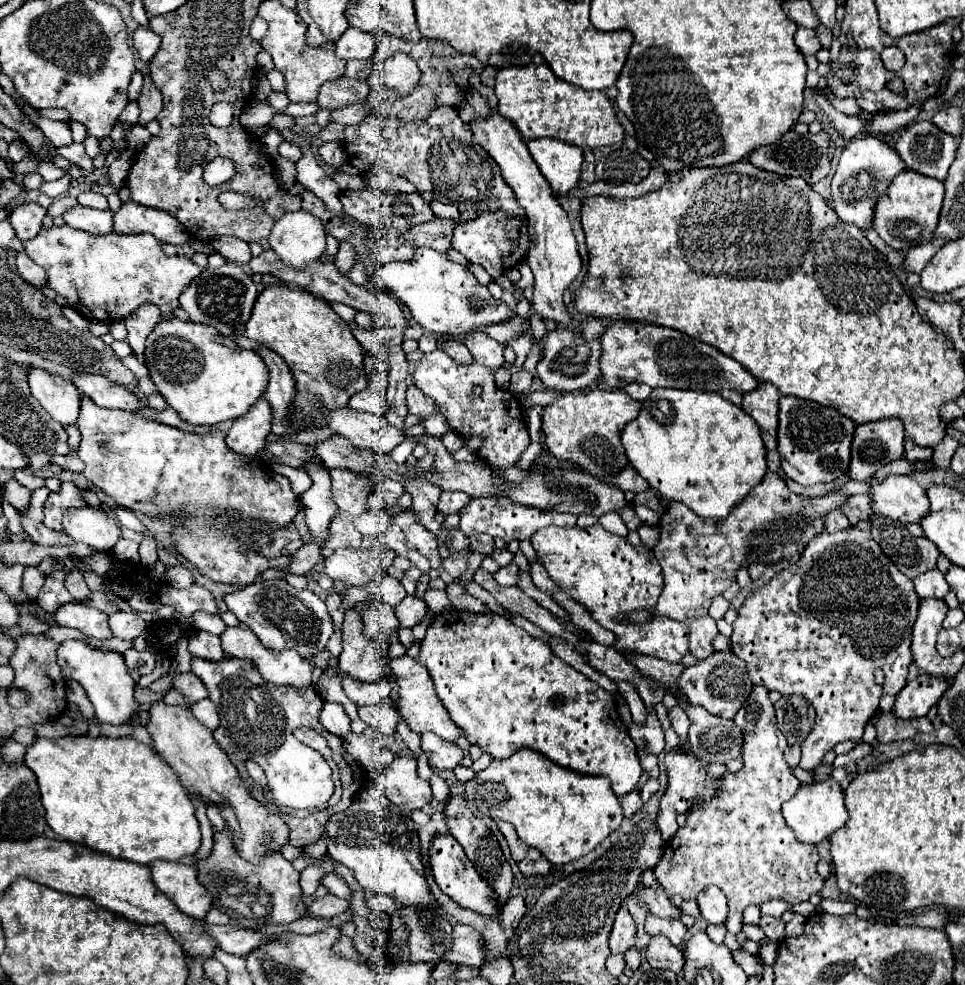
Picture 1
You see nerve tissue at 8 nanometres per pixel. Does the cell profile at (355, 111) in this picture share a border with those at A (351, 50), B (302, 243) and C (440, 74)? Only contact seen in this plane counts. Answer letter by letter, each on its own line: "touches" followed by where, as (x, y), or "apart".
A: apart
B: apart
C: touches (367, 107)

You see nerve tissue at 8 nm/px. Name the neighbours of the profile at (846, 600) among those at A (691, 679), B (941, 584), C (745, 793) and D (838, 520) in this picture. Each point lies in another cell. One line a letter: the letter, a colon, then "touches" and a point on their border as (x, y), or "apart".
A: touches (745, 664)
B: touches (914, 589)
C: touches (763, 685)
D: touches (837, 531)

